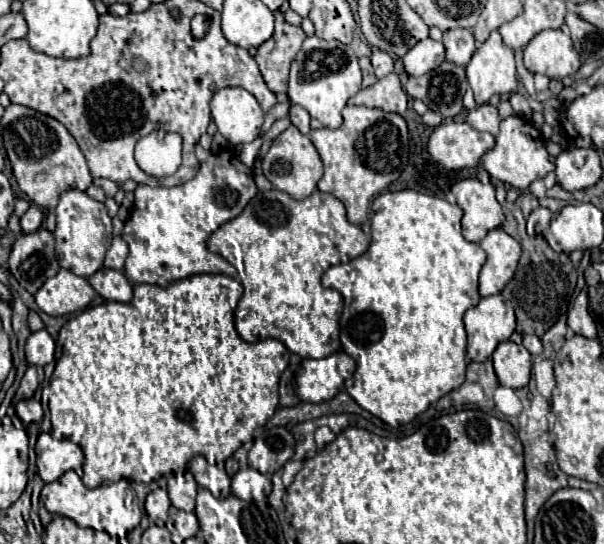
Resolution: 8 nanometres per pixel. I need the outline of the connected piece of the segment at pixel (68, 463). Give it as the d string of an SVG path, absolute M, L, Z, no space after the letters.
M41 433L35 445L37 453L37 471L45 483L59 479L65 471L73 469L83 476L83 451L77 443L69 439L55 439L49 433Z

